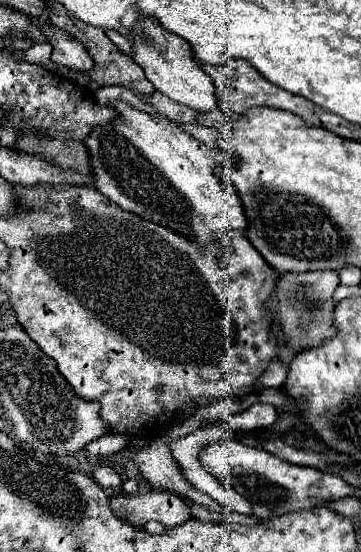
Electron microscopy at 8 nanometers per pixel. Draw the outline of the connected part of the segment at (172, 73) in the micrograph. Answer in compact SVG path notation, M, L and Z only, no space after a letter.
M147 18L137 26L137 32L147 36L151 40L151 46L127 36L133 42L133 60L145 70L145 76L155 86L155 90L169 96L173 102L185 104L197 112L209 112L217 106L213 80L199 68L199 64L191 54L191 46L185 40L181 40L179 36L167 30L163 32L163 28L155 20L147 20Z

